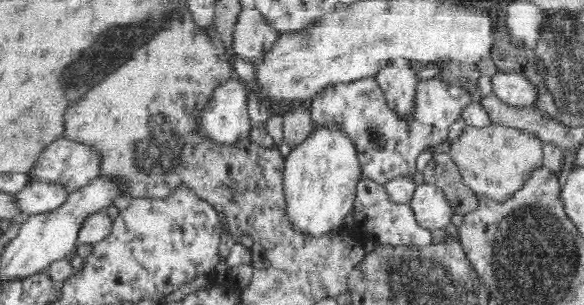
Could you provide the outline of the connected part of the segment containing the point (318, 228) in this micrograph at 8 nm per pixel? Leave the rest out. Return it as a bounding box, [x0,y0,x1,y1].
[284,123,363,236]

